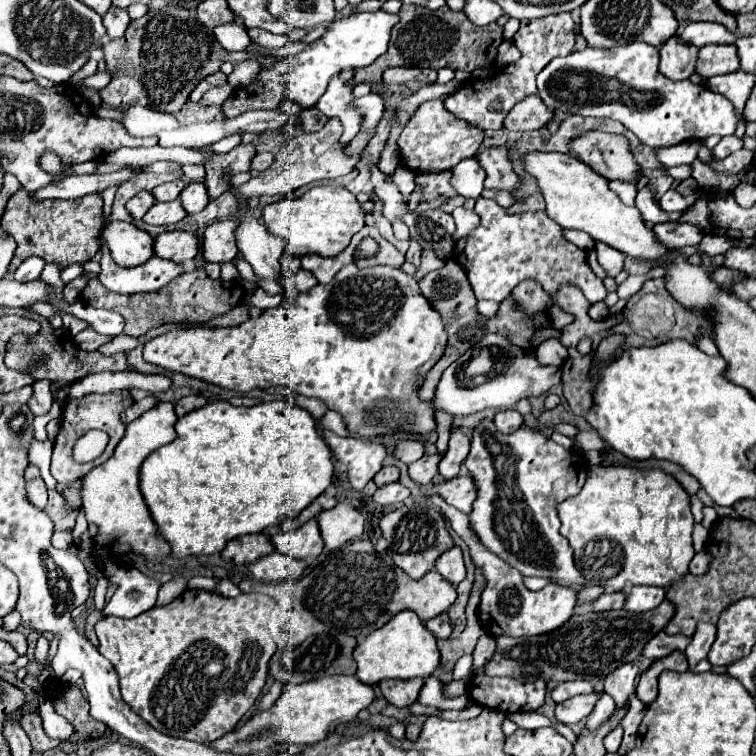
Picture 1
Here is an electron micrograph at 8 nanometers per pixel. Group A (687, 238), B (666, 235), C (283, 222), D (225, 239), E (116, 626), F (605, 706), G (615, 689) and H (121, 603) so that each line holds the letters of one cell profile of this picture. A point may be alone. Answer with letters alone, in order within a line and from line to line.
A B
C
D
E
F
G
H

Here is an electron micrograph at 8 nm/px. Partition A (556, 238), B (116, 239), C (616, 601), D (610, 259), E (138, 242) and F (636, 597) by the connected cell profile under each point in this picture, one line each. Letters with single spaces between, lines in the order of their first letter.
A
B E
C
D
F

